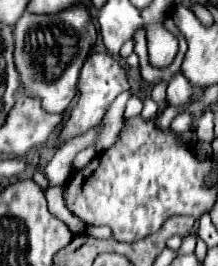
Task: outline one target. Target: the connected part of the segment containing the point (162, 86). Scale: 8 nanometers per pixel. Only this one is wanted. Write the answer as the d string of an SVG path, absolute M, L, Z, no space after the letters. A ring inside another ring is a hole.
M158 82L152 90L152 98L158 102L158 110L162 112L168 104L166 104L166 82Z

